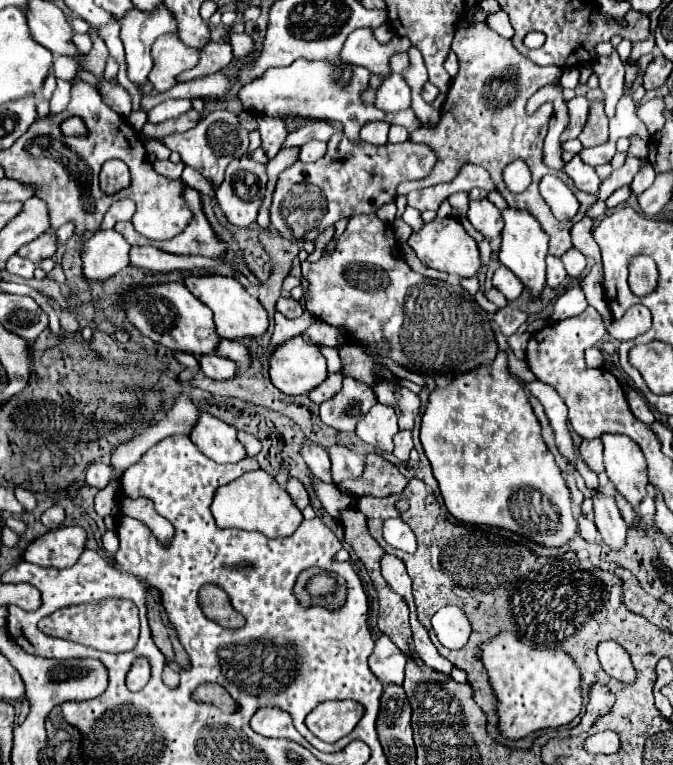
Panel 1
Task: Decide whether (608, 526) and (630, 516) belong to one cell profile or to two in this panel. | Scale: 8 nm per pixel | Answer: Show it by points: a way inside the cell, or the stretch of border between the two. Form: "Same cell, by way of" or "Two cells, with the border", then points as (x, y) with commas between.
Two cells, with the border (615, 495), (615, 500), (618, 504), (619, 510), (622, 512), (623, 520), (625, 520), (628, 526)

